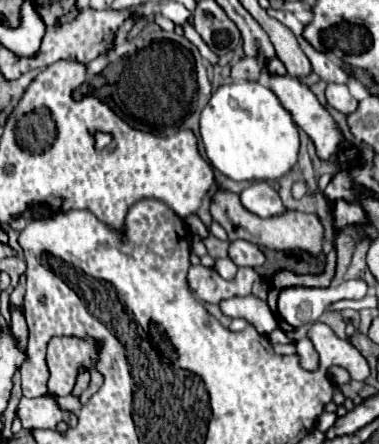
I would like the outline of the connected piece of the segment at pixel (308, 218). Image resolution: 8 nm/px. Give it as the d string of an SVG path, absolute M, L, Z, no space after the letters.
M217 191L211 203L211 215L213 219L227 231L229 241L237 241L237 239L245 239L257 245L263 245L267 249L275 249L275 251L307 251L309 255L317 257L317 259L327 259L325 251L323 251L323 239L325 239L325 229L321 225L321 221L317 219L317 215L311 213L301 213L301 211L287 211L283 215L275 215L275 217L259 217L251 211L247 211L237 193L229 193L229 191Z

